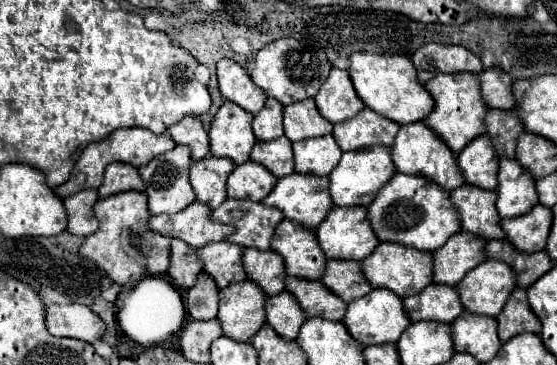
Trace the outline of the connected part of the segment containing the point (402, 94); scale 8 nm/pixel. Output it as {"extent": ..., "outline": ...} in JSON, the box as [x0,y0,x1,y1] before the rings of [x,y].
{"extent":[349,52,431,124],"outline":[[[353,52],[349,56],[349,76],[355,86],[355,92],[363,100],[367,108],[377,112],[383,118],[389,118],[397,124],[411,124],[423,120],[427,112],[431,112],[431,98],[427,90],[417,82],[415,66],[407,56],[399,54],[369,54],[369,52]]]}

